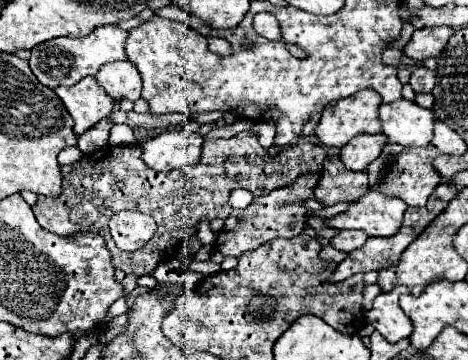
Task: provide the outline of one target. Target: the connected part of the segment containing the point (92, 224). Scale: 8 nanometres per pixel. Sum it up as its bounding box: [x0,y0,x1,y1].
[33,132,327,274]

